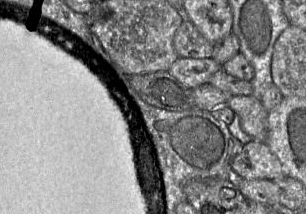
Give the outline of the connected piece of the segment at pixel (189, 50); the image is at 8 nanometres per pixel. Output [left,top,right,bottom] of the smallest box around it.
[174,20,214,59]

